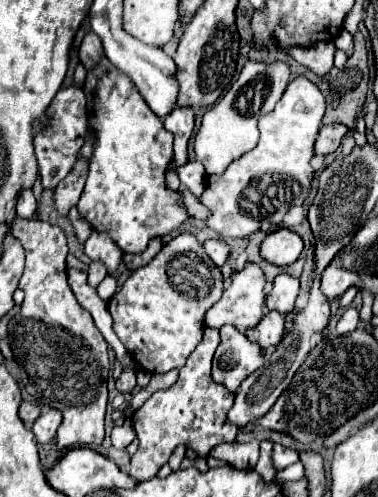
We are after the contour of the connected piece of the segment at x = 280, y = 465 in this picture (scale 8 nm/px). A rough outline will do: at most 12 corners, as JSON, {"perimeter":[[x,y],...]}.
{"perimeter":[[273,446],[275,470],[299,460],[295,450]]}

